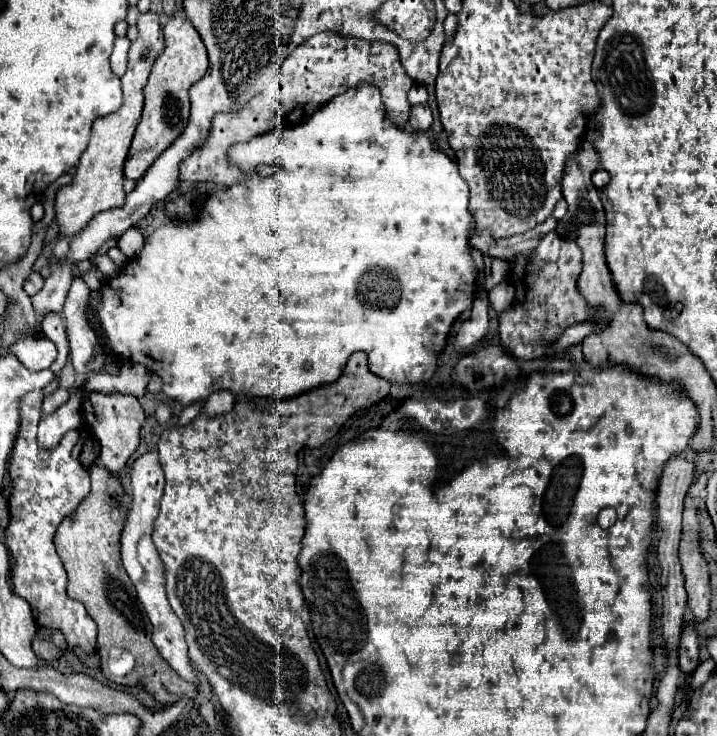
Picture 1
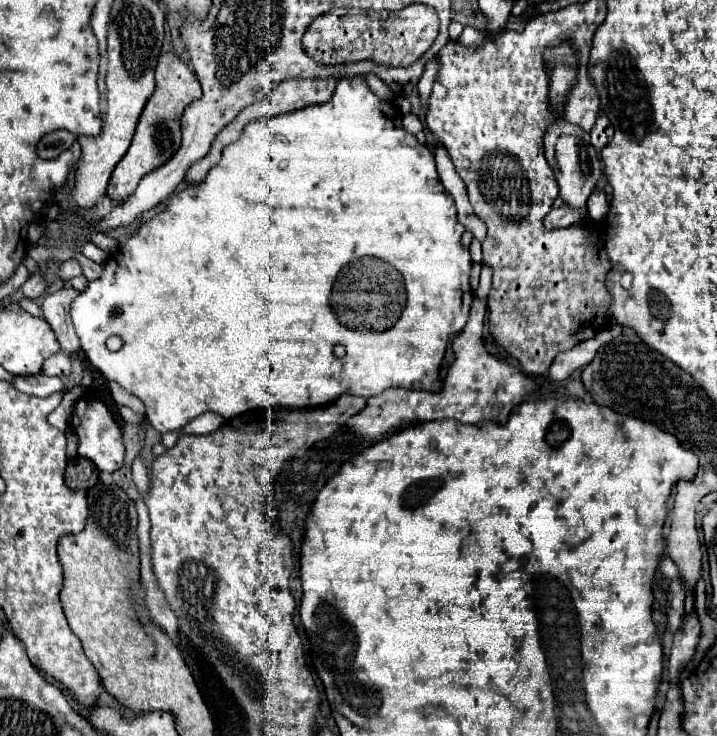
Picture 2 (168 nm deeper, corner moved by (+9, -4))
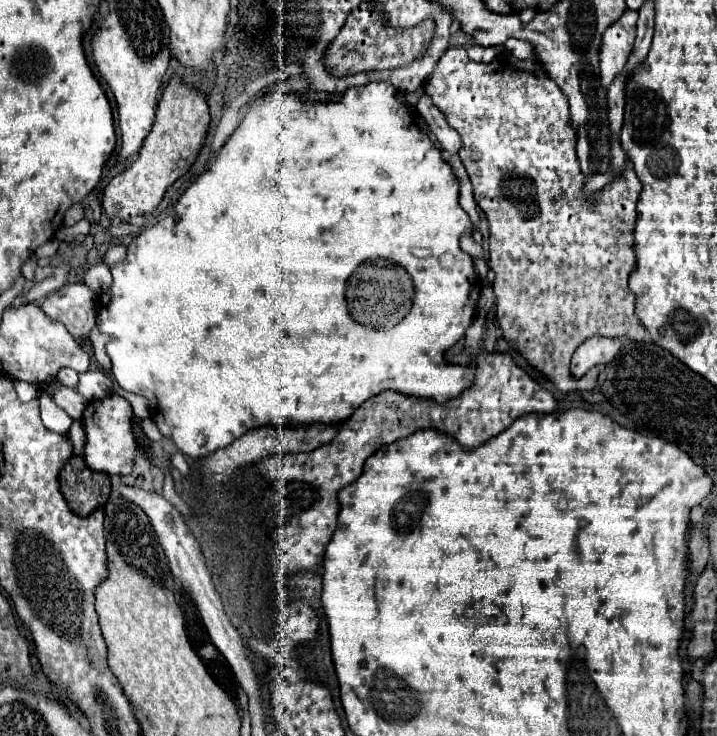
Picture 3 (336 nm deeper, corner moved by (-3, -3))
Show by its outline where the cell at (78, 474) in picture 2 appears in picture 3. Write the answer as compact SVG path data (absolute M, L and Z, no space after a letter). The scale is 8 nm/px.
M74 457L60 473L62 495L78 515L88 515L102 507L110 495L110 477L86 467L84 459Z

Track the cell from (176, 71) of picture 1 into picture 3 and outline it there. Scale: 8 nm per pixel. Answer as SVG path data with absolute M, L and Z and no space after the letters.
M174 75L164 89L154 127L148 133L138 157L126 171L114 177L102 193L102 207L108 217L128 221L136 215L144 215L156 209L166 193L166 187L170 187L178 177L182 177L194 163L200 147L204 145L208 125L210 107L204 93L192 85L186 85L178 75Z

